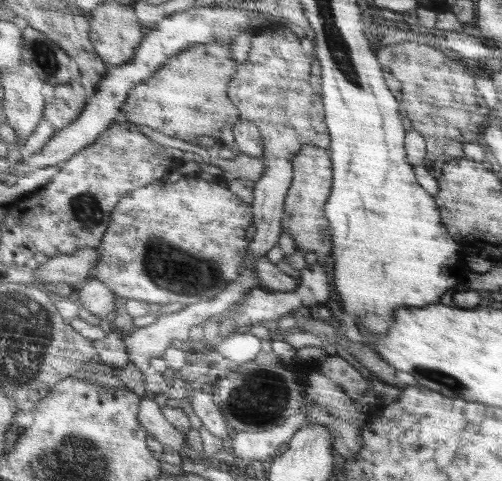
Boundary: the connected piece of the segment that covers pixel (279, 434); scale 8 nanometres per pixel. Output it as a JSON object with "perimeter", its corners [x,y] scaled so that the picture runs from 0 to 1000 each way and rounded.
{"perimeter":[[[610,859],[584,861],[530,896],[510,900],[490,896],[460,896],[458,938],[474,952],[498,958],[530,956],[550,948],[554,931],[574,919],[582,904],[602,886],[610,884]]]}

